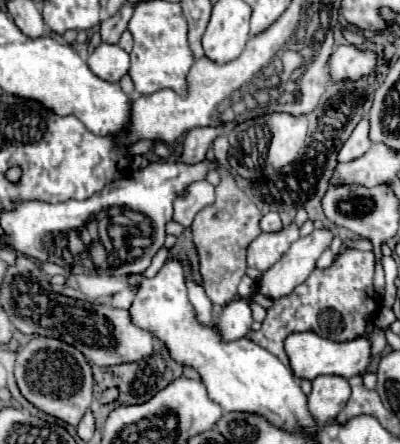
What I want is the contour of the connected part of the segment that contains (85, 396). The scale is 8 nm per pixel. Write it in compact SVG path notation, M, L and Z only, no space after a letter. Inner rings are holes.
M32 338L16 354L16 384L22 396L40 412L76 426L92 402L92 370L86 358L72 346L54 338Z

